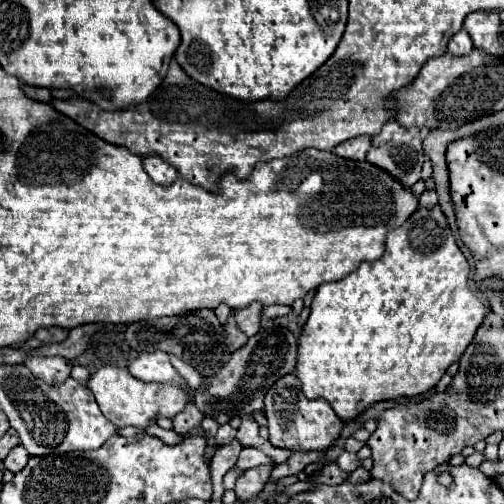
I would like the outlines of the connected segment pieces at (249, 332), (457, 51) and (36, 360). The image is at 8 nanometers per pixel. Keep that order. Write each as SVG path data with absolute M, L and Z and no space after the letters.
M251 303L249 307L235 311L237 327L239 327L247 337L253 337L253 335L259 331L259 313L261 313L261 305L259 305L259 303Z
M461 29L459 33L455 33L447 45L447 51L451 55L467 55L473 51L473 43L471 43L471 37L465 29Z
M29 357L25 365L37 379L43 379L49 385L63 383L71 373L71 361L65 357Z

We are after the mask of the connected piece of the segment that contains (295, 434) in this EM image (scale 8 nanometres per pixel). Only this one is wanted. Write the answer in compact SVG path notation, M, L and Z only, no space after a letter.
M293 373L279 379L271 391L267 391L265 417L269 421L269 441L275 447L287 447L293 451L325 451L335 443L343 429L343 421L325 399L307 399L303 395L301 383Z

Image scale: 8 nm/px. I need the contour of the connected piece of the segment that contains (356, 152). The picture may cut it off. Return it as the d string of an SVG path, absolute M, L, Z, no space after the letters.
M361 135L361 137L353 137L353 139L343 141L341 145L337 145L333 149L333 153L337 153L339 157L345 157L345 159L363 161L367 151L369 151L369 147L371 147L371 137L369 135Z

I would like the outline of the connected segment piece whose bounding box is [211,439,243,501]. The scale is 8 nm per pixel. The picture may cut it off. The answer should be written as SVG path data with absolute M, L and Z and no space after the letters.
M231 441L229 445L223 445L217 449L217 453L213 455L211 459L211 481L213 481L213 495L211 495L211 501L221 501L223 497L223 475L235 467L235 461L241 453L243 445L239 445L239 441Z

